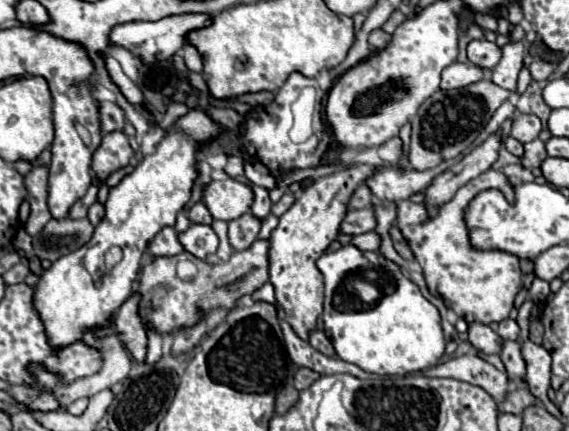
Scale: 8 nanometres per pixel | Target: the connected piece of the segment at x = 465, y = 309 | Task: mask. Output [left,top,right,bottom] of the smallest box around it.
[397,170,521,324]

